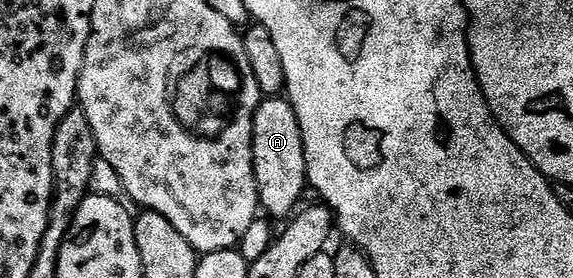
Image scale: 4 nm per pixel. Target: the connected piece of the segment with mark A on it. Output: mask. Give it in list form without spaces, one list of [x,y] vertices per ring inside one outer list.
[[[264,97],[253,120],[253,164],[259,189],[259,205],[275,218],[287,220],[296,213],[303,189],[308,189],[305,148],[297,112],[293,112],[286,97]]]

